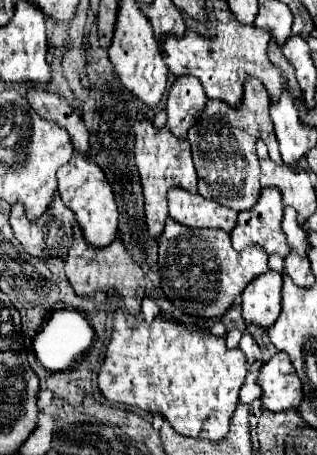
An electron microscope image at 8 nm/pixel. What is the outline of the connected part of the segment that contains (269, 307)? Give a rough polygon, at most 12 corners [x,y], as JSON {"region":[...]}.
{"region":[[267,270],[247,286],[241,312],[263,330],[281,312],[279,272]]}

